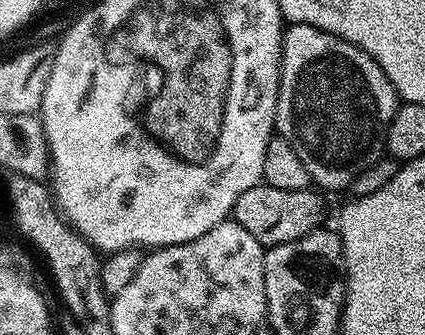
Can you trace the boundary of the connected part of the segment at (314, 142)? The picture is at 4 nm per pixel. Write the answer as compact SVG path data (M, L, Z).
M319 27L286 28L275 129L295 147L314 186L348 190L364 169L380 159L386 152L385 132L398 104L395 87L367 51Z

